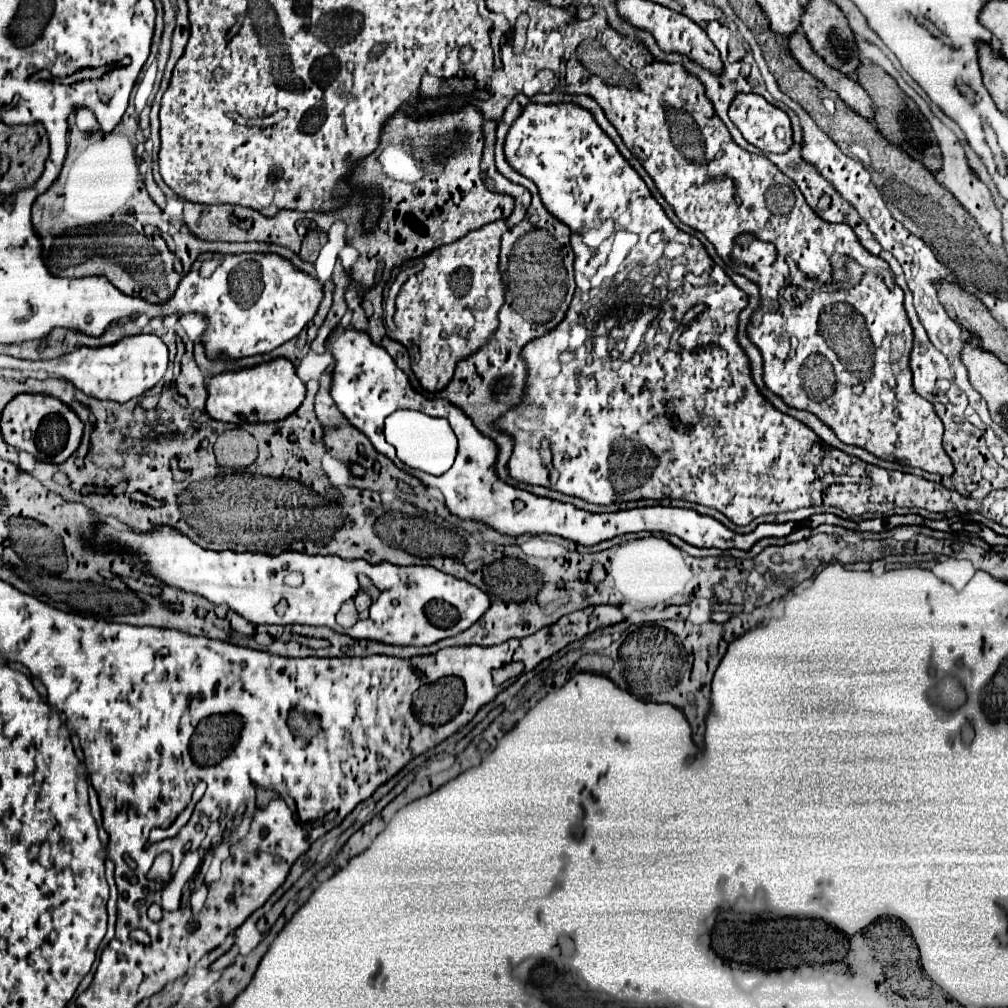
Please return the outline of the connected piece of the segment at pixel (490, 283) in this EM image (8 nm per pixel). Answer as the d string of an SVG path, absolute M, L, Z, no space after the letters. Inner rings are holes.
M470 232L460 242L442 246L424 258L424 268L412 274L396 298L394 330L386 334L412 352L412 372L426 392L440 392L454 376L456 364L486 346L498 328L498 312L504 304L504 286L498 270L502 232Z

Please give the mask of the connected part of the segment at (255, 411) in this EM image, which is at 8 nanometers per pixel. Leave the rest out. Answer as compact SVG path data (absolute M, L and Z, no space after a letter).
M272 360L254 368L244 368L238 372L224 372L208 382L208 402L206 412L210 418L220 422L278 422L294 414L306 398L306 386L296 376L294 364L290 360Z

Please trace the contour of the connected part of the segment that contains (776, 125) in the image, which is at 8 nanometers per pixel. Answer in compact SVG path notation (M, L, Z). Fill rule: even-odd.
M736 96L728 114L742 136L762 152L786 152L792 146L792 128L786 112L762 96Z

